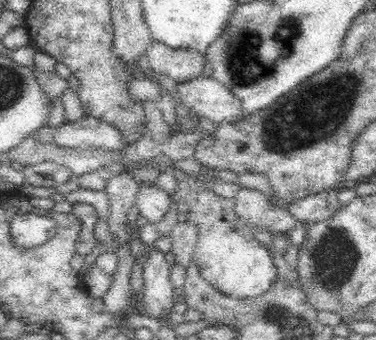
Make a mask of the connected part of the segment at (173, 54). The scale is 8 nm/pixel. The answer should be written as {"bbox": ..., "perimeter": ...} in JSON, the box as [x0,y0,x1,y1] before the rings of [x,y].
{"bbox":[145,41,206,84],"perimeter":[[[155,41],[145,53],[152,70],[169,76],[177,84],[199,78],[206,64],[204,53],[193,49],[172,49]]]}

